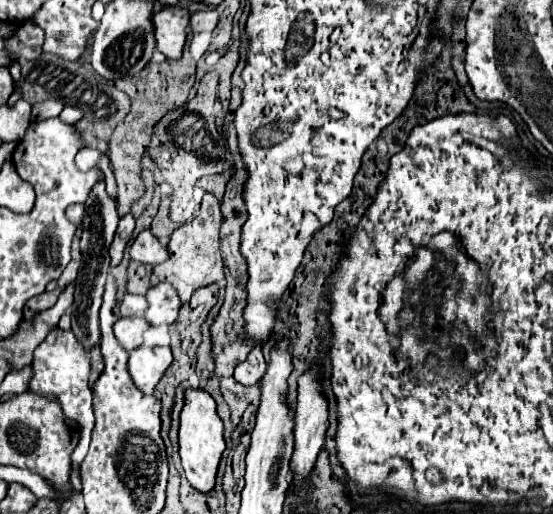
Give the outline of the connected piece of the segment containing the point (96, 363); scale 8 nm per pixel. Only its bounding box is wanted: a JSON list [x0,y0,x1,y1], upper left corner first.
[89,344,104,389]

